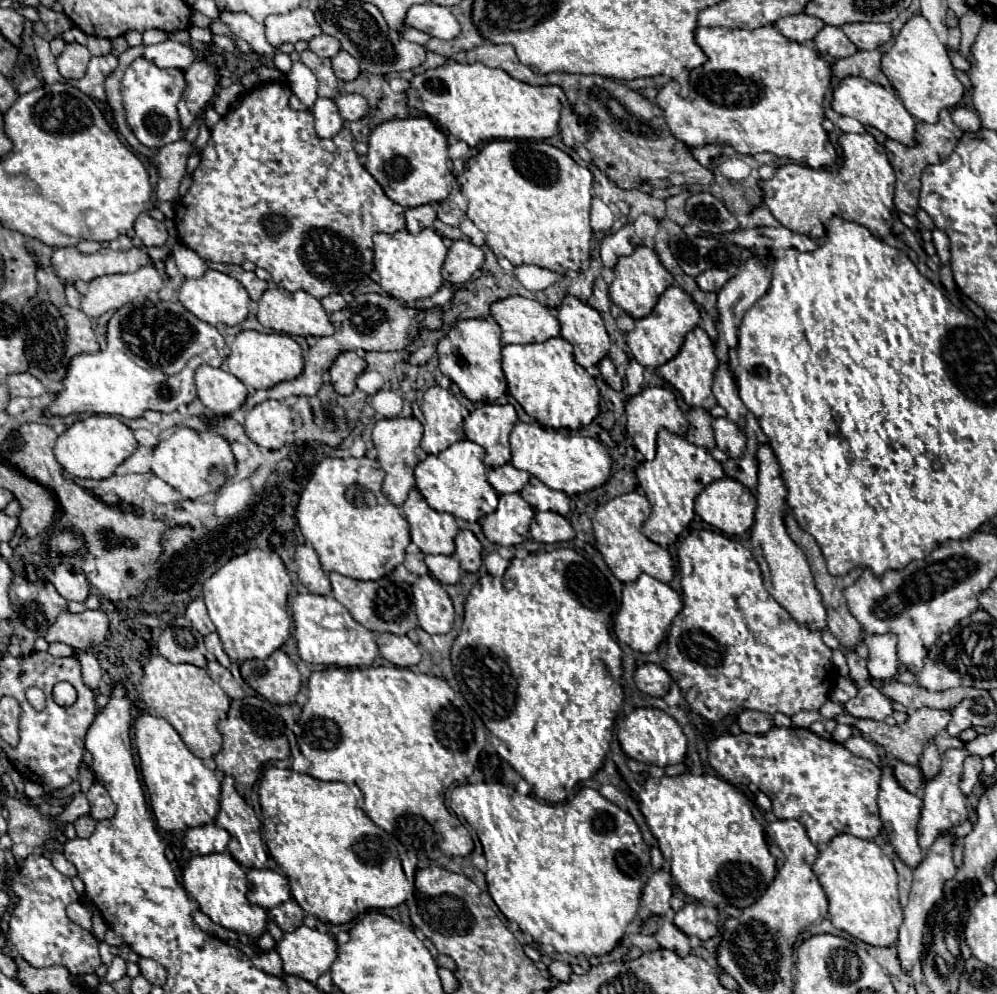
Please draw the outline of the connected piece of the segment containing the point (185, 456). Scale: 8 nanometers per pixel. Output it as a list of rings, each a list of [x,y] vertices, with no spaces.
[[[178,427],[172,435],[158,441],[152,453],[152,473],[172,485],[188,499],[198,499],[208,493],[216,493],[226,479],[236,473],[234,453],[230,443],[212,431],[196,431],[190,427]]]

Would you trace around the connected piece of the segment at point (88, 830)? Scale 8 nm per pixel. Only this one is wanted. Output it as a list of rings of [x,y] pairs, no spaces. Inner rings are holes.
[[[86,815],[86,817],[80,817],[80,819],[74,823],[74,827],[76,827],[78,837],[88,839],[88,835],[92,835],[92,831],[94,831],[94,827],[96,827],[96,821],[94,821],[90,815]]]

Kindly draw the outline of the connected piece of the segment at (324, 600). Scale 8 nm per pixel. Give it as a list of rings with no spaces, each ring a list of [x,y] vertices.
[[[300,593],[292,599],[294,637],[298,641],[298,653],[304,661],[314,665],[336,665],[336,667],[366,667],[378,657],[378,645],[374,633],[352,619],[348,609],[338,603],[332,595]]]

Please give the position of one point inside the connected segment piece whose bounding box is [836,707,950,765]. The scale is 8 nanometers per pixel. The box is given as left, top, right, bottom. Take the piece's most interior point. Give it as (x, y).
(905, 742)

